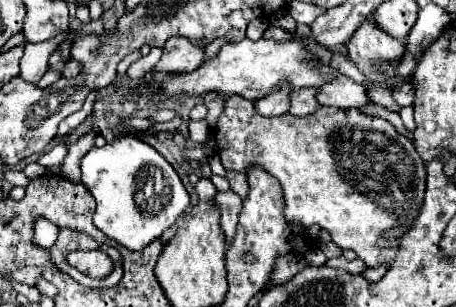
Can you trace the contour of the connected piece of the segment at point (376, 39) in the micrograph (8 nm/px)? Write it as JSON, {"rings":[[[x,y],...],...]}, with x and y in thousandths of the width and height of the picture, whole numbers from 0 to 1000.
{"rings":[[[811,55],[789,75],[768,134],[759,140],[763,179],[785,212],[785,225],[820,270],[842,270],[838,251],[820,238],[820,212],[838,199],[873,199],[886,179],[882,134],[864,127],[846,101],[838,101]]]}

